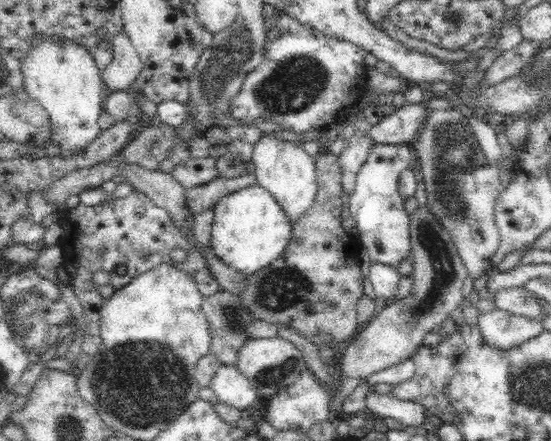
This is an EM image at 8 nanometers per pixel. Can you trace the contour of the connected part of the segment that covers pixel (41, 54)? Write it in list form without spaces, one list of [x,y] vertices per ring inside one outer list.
[[[42,38],[31,45],[31,51],[20,62],[24,76],[23,87],[48,112],[52,129],[50,142],[34,155],[70,157],[82,153],[102,131],[99,115],[103,109],[106,89],[94,58],[84,46],[78,46],[72,40]]]

